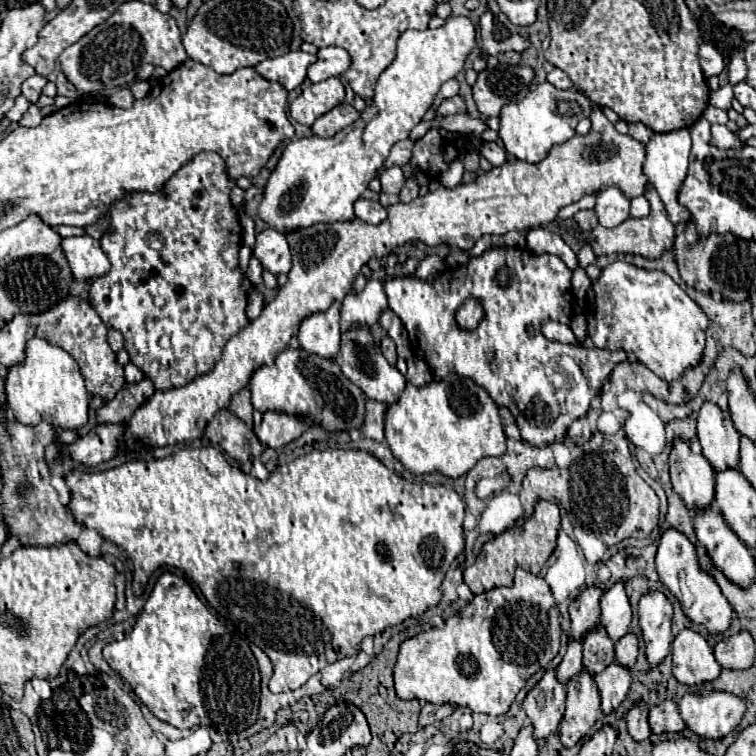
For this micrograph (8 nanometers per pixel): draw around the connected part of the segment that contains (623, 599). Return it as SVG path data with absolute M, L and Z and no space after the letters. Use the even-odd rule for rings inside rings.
M614 584L600 598L600 626L606 630L612 642L618 642L622 636L628 634L628 626L632 620L630 600L624 588L624 584Z

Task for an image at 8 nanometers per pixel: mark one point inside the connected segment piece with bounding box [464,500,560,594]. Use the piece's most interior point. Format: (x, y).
(528, 547)

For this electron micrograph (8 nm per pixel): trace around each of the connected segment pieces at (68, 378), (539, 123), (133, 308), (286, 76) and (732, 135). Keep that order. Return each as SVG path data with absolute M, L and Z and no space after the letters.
M32 338L26 346L26 362L8 370L6 378L8 404L12 406L16 420L26 426L48 422L54 428L72 430L88 422L90 394L84 386L84 378L76 360L62 348L48 344L46 340Z
M550 82L538 84L522 102L508 104L500 114L500 140L510 156L526 162L542 162L550 148L568 142L576 134L576 124L592 114L590 98L576 90L558 90Z
M200 152L196 156L192 156L192 160L188 160L168 182L166 186L156 192L156 194L148 194L148 192L132 192L126 198L118 200L112 204L110 208L110 232L106 232L100 240L104 254L108 256L112 268L108 274L104 274L102 278L96 278L90 284L90 304L96 310L96 314L102 318L102 322L108 328L116 328L122 332L124 336L124 348L130 354L130 362L136 364L146 378L150 378L156 386L156 390L170 390L170 388L178 388L188 384L190 380L208 374L214 364L220 360L220 354L224 350L224 344L238 334L246 324L246 290L242 286L242 278L244 274L240 272L238 266L238 250L240 250L240 242L242 242L242 226L240 220L236 218L236 210L230 202L230 190L232 190L234 180L230 180L230 176L226 176L226 164L222 164L222 158L216 152Z
M298 50L298 52L288 52L286 56L270 58L258 64L254 70L268 80L284 84L288 90L294 90L304 82L306 70L314 62L316 62L316 56Z
M712 124L710 128L710 144L714 144L716 148L722 148L722 150L728 150L728 148L742 148L744 142L740 140L740 136L732 130L728 130L726 126L722 124Z

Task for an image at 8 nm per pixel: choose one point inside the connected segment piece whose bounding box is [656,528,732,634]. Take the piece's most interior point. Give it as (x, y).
(676, 563)

